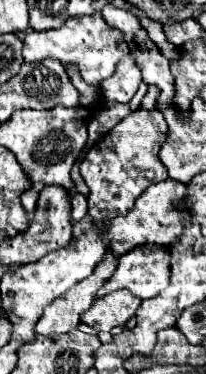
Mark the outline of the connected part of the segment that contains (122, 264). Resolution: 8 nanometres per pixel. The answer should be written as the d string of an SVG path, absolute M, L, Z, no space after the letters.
M167 245L135 247L135 251L119 257L119 265L113 277L99 289L99 297L117 289L129 289L133 295L149 299L167 287L169 277L171 255Z

